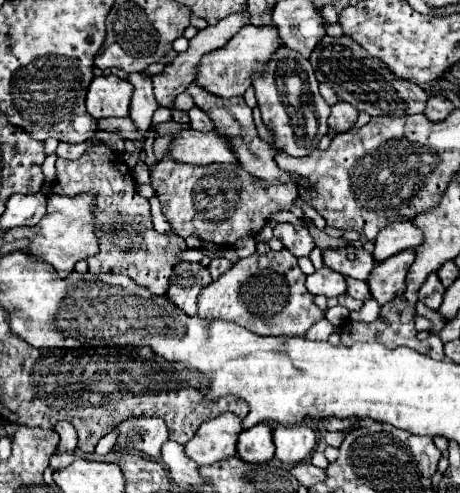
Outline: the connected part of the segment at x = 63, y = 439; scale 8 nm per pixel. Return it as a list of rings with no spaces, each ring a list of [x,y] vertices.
[[[58,421],[54,429],[56,429],[56,433],[60,435],[60,445],[58,445],[58,449],[56,449],[56,455],[58,455],[58,453],[64,453],[64,451],[74,453],[74,451],[76,451],[76,429],[72,427],[72,423],[68,423],[68,421]]]

